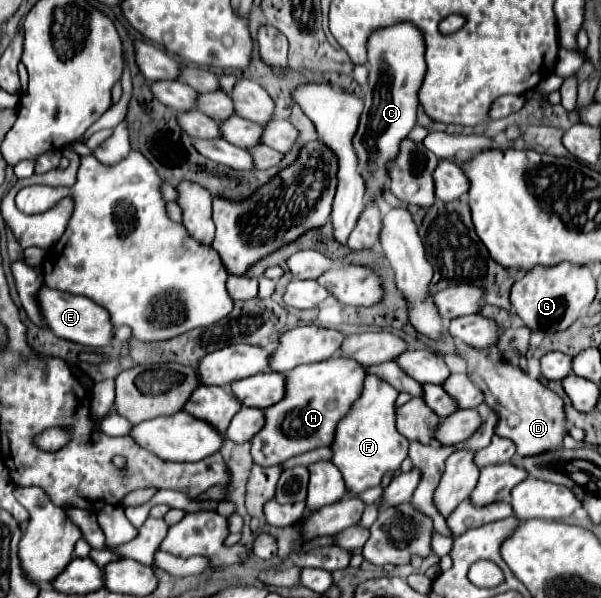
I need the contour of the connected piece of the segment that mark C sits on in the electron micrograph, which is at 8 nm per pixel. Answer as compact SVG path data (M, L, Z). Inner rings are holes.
M411 22L371 32L367 40L367 68L369 80L365 84L365 110L353 146L359 156L359 172L367 180L367 196L379 198L387 184L387 162L397 156L401 138L405 138L415 126L419 86L427 72L423 32Z

